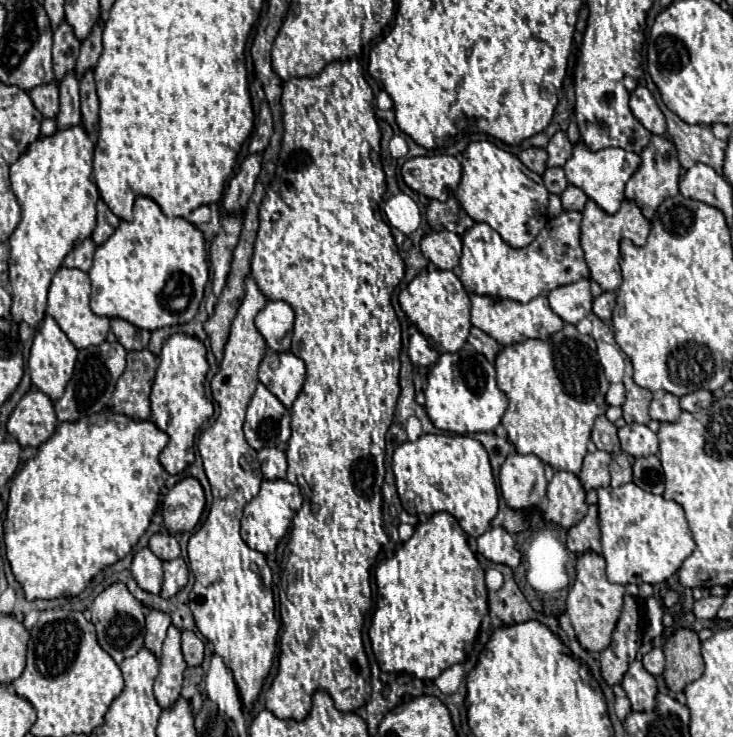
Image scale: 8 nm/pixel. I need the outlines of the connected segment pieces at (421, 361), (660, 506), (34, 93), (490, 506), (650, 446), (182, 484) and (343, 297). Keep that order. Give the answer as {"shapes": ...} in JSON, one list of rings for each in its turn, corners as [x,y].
{"shapes":[[[[417,331],[411,335],[409,339],[409,357],[413,361],[413,365],[423,365],[423,367],[431,367],[439,353],[429,345],[429,341]]],[[[635,483],[603,487],[597,493],[601,547],[607,561],[607,579],[611,583],[661,583],[681,567],[689,553],[693,553],[695,541],[679,503],[647,493]]],[[[53,79],[51,83],[37,85],[29,91],[35,107],[41,111],[43,117],[55,117],[59,113],[59,85]]],[[[435,433],[435,435],[421,435],[417,441],[407,441],[395,449],[393,473],[395,473],[395,485],[397,485],[401,505],[411,515],[417,515],[417,513],[433,515],[435,511],[449,511],[459,521],[463,531],[473,537],[479,537],[481,533],[485,533],[491,525],[491,519],[497,515],[499,491],[493,479],[489,455],[485,447],[473,437]]],[[[629,423],[621,427],[619,443],[621,443],[621,449],[633,457],[647,457],[659,451],[657,435],[647,425],[639,425],[639,423]]],[[[183,477],[177,481],[163,499],[163,521],[167,531],[193,531],[199,523],[205,507],[205,493],[195,477]]],[[[349,59],[345,63],[329,63],[317,77],[293,77],[283,83],[283,143],[281,153],[275,169],[275,179],[271,181],[267,195],[259,207],[259,231],[255,241],[255,253],[251,263],[251,277],[255,279],[257,287],[269,301],[285,301],[295,311],[295,327],[293,327],[293,341],[291,341],[291,353],[299,359],[303,359],[307,367],[307,379],[299,393],[299,397],[293,403],[291,409],[291,439],[287,445],[287,481],[297,485],[301,489],[303,507],[293,517],[293,529],[289,535],[289,543],[285,549],[283,567],[287,573],[287,593],[280,591],[280,622],[283,633],[281,633],[281,653],[279,653],[279,671],[273,679],[265,699],[267,709],[279,717],[279,719],[295,719],[303,721],[311,709],[311,699],[315,691],[325,691],[331,695],[335,707],[345,713],[353,713],[359,707],[363,707],[371,697],[371,669],[367,661],[367,653],[363,649],[361,629],[365,611],[371,603],[371,587],[369,587],[369,571],[375,563],[377,553],[385,543],[389,543],[389,537],[385,533],[383,525],[383,495],[381,485],[385,477],[385,433],[393,421],[395,403],[399,397],[399,353],[401,353],[401,325],[391,305],[391,295],[395,287],[401,283],[405,275],[405,263],[401,261],[397,253],[395,239],[391,235],[391,227],[383,221],[381,215],[381,199],[387,189],[385,185],[385,173],[379,159],[379,141],[381,131],[375,119],[373,111],[373,91],[369,83],[365,81],[363,69],[357,59]]]]}

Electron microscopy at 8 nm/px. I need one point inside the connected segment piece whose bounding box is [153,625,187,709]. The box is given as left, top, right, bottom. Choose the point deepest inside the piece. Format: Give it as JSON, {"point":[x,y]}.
{"point":[167,687]}

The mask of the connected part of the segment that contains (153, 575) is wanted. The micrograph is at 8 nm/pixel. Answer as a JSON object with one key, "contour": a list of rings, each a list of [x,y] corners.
{"contour":[[[145,547],[133,555],[131,573],[133,573],[133,577],[141,589],[145,589],[149,593],[161,591],[161,585],[163,585],[161,559],[149,547]]]}

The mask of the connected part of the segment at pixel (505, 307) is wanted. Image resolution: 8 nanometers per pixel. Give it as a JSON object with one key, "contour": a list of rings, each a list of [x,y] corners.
{"contour":[[[471,295],[471,323],[479,329],[485,329],[499,345],[511,345],[517,341],[525,341],[529,337],[549,337],[557,333],[557,329],[563,329],[563,319],[557,317],[547,297],[535,297],[529,303],[519,303],[513,299],[493,299],[489,295]]]}

